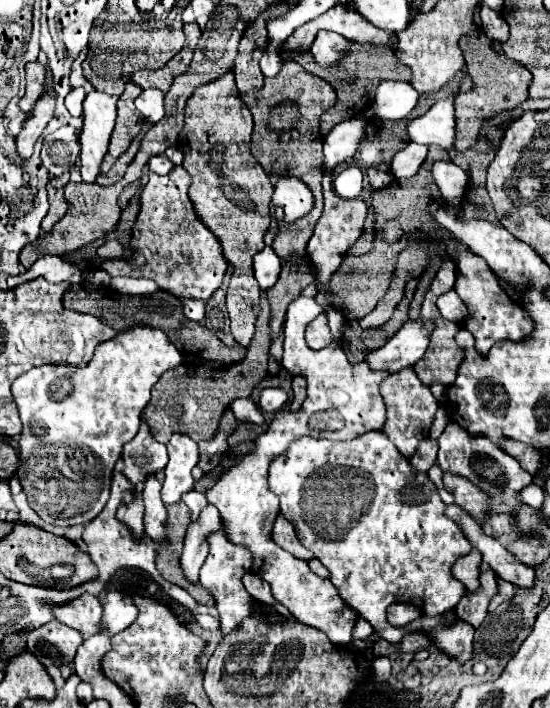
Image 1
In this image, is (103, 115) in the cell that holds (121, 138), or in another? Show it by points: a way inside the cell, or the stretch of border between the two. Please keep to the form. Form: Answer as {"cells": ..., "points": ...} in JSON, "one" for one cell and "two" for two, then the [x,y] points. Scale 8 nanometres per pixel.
{"cells":"two","points":[[100,173],[101,164],[105,154],[108,152],[110,137],[116,124],[116,103],[118,97]]}

